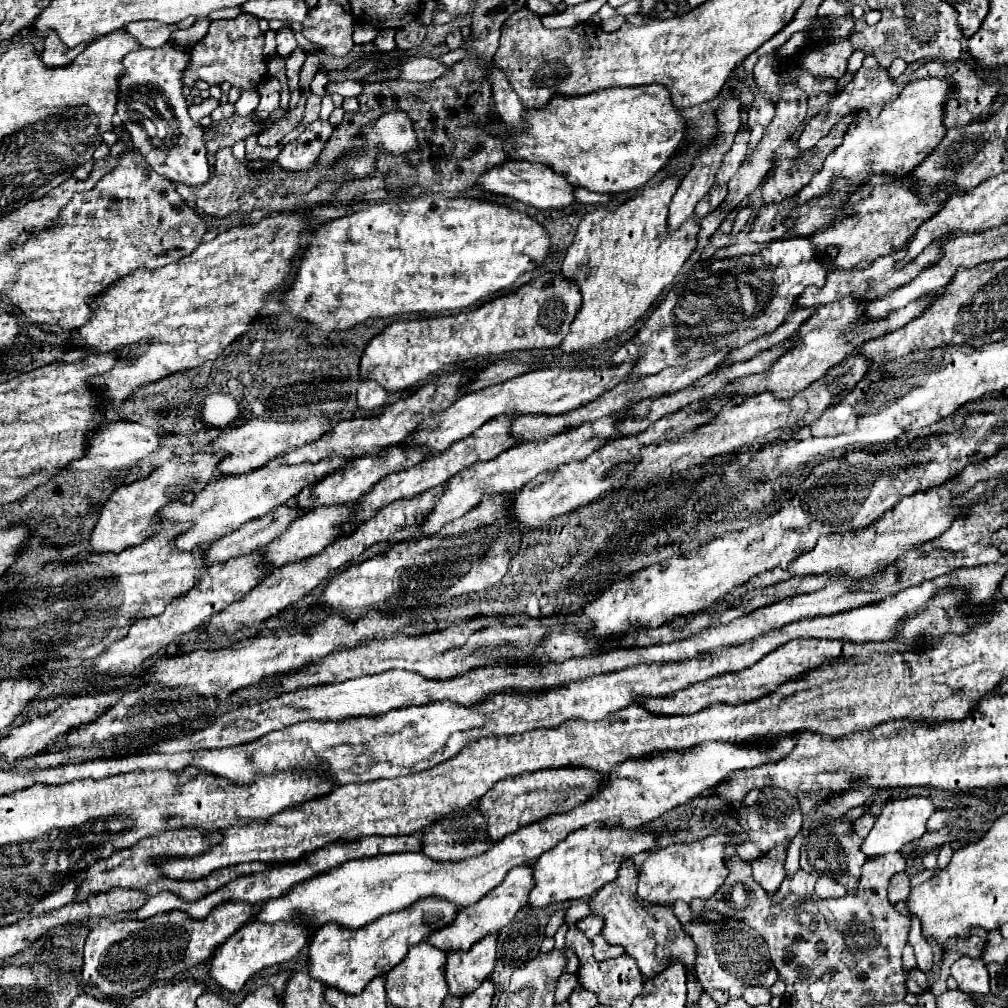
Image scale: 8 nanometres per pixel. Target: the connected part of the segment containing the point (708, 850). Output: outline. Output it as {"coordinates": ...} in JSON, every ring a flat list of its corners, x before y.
{"coordinates":[[719,831,695,843,669,845,665,849,649,853,639,871,639,898,657,905,673,905,679,899,685,903,691,903,693,899,707,901,727,877,725,849,735,847,731,839,737,839,737,835,725,835,723,831]]}

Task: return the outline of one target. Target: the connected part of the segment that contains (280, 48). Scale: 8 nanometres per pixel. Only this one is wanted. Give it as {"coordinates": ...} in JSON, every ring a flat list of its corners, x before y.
{"coordinates":[[289,27,277,31,277,55,287,59,297,49,297,41,293,37,293,31]]}

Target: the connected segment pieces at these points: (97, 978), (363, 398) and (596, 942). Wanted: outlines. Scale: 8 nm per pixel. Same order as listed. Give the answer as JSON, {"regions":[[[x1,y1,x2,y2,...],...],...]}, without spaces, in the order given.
{"regions":[[[225,901,217,905,205,919,193,919,183,911,167,911,149,919,99,919,99,925,91,929,85,943,85,965,83,965,83,981,89,981,103,995,141,995,151,985,159,981,173,981,179,973,199,965,209,959,217,945,223,945,237,929,241,929,247,921,251,921,261,909,257,905,247,905,239,901]],[[361,381,357,391,357,403,361,405,363,413,373,415,377,413,387,401,387,391,375,381]],[[603,935,595,937,593,939,593,949,595,949,595,959,597,961,605,961,605,959,611,959,611,957,619,957,625,953,625,949,621,945,611,945,605,941]]]}

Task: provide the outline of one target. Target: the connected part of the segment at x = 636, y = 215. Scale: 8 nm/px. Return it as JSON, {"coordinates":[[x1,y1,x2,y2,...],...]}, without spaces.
{"coordinates":[[669,175,659,185,645,187,637,197,611,211,597,208,583,217,561,267,561,273,577,281,583,293,583,305,571,324,570,334,561,343,563,351,587,351,629,329,645,315,693,253,701,223,697,213,677,231,667,229,671,195,679,183,681,175]]}

